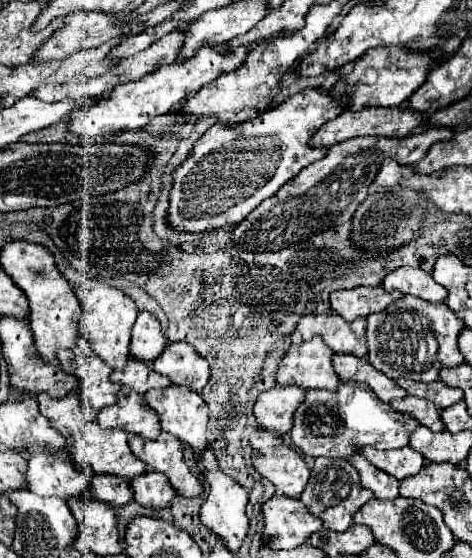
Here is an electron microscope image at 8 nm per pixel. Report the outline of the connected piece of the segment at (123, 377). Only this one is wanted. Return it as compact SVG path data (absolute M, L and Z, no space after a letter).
M128 359L124 371L112 371L112 381L130 385L138 393L146 393L152 387L168 387L170 379L152 371L146 363L138 363L138 359Z

